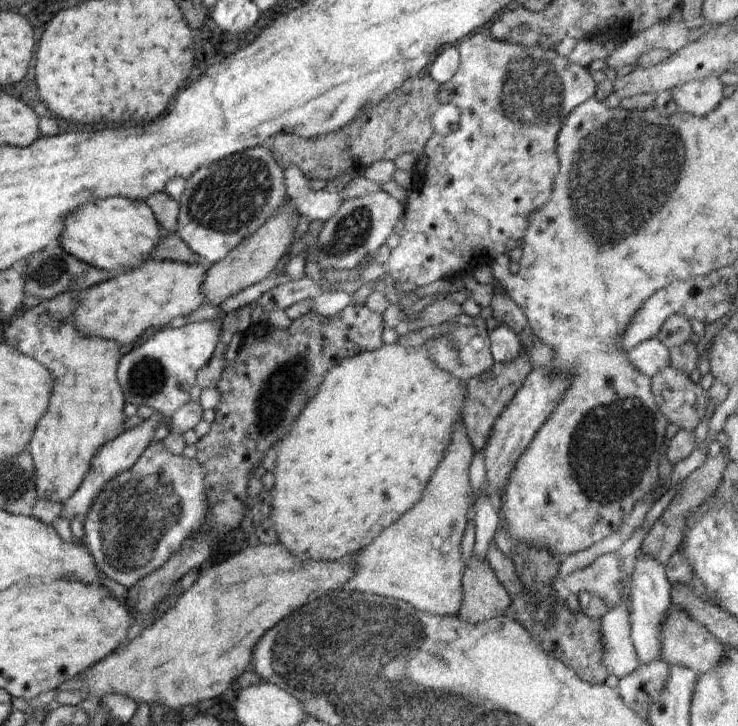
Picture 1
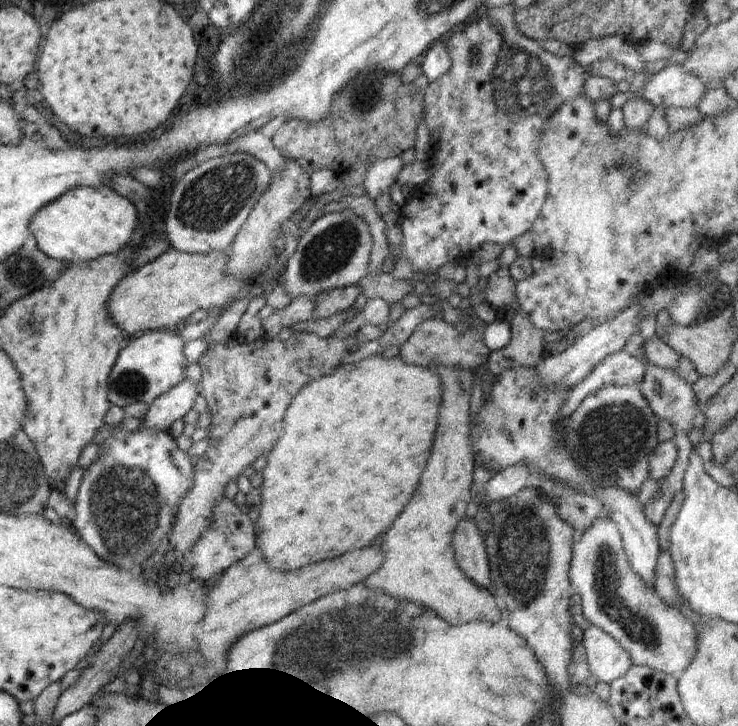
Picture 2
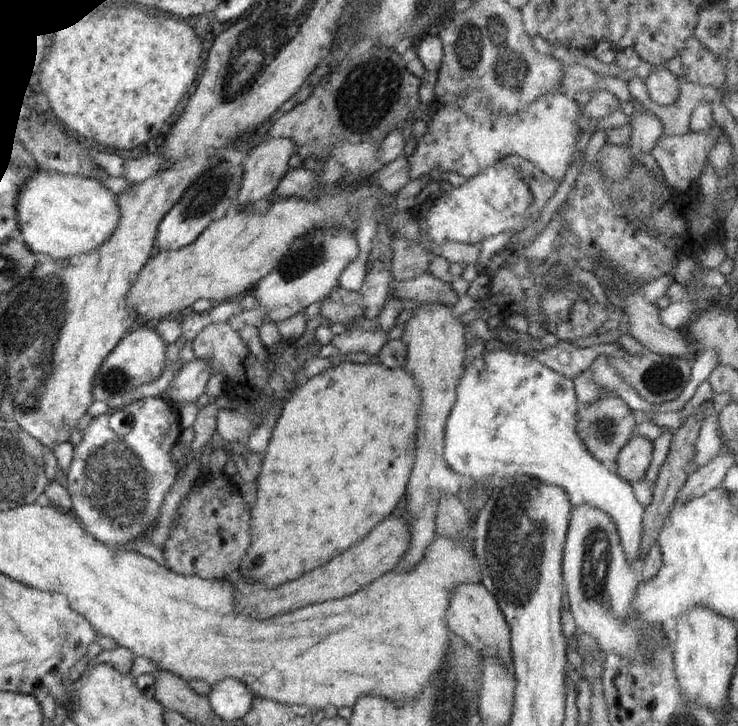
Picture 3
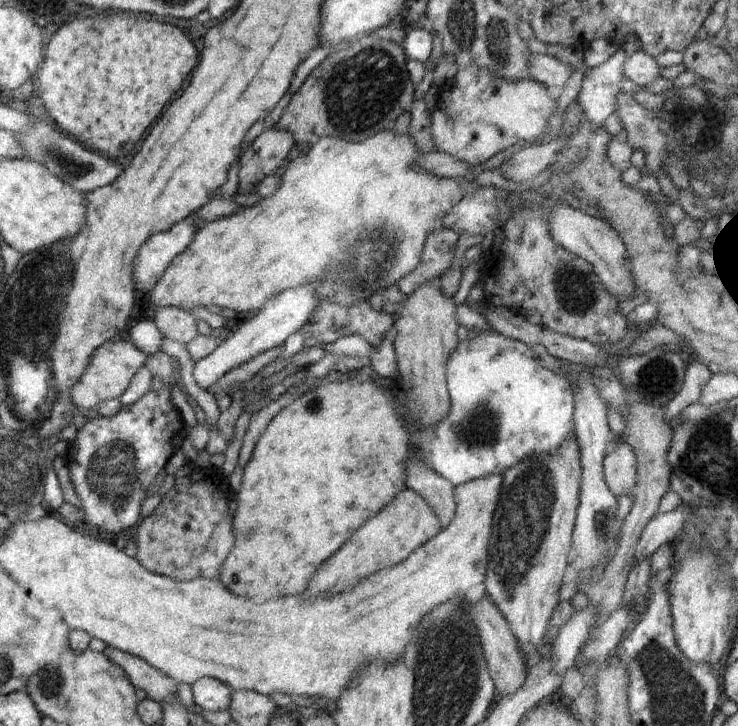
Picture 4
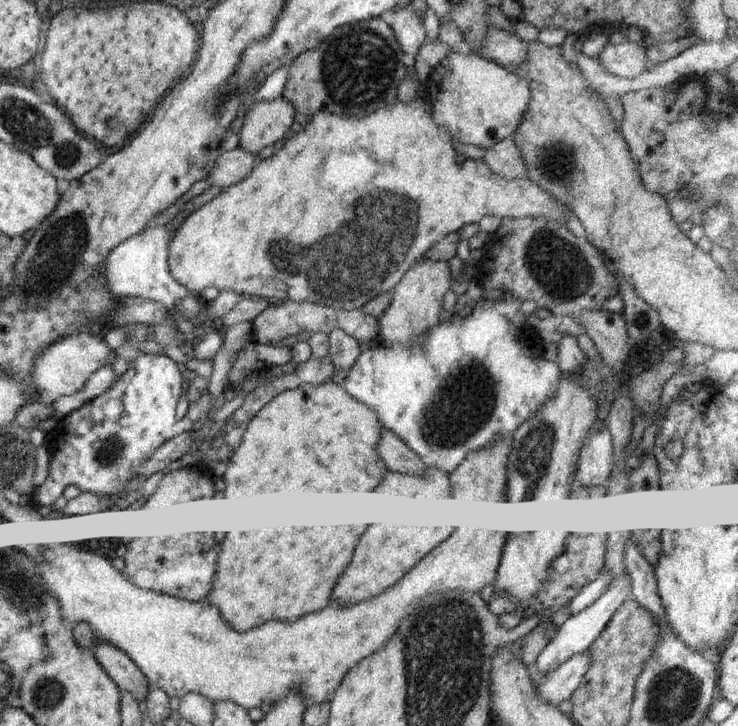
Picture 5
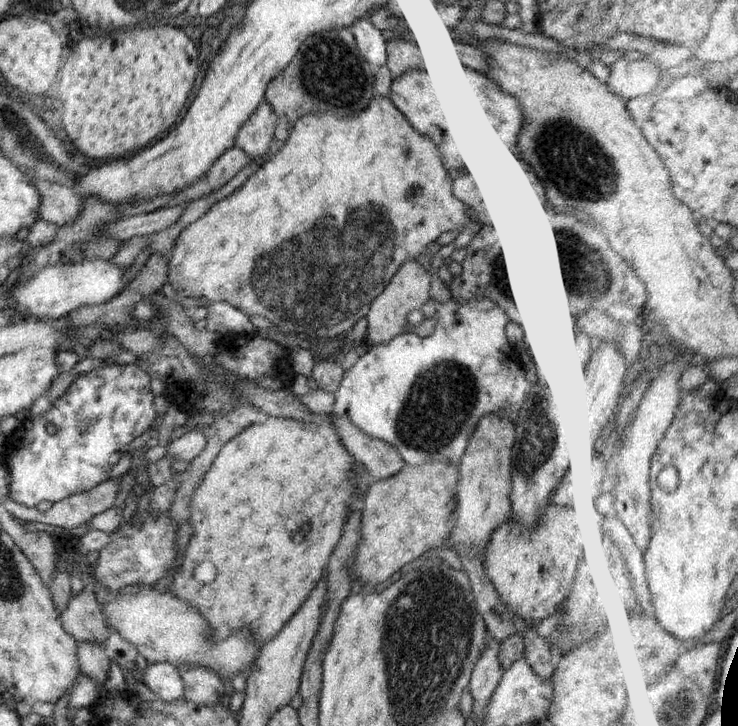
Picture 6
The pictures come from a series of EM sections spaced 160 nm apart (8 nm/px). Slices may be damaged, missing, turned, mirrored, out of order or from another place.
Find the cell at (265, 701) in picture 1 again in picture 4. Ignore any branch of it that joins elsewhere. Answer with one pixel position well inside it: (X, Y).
(210, 694)

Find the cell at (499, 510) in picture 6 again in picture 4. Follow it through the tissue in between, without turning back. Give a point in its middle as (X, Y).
(194, 629)

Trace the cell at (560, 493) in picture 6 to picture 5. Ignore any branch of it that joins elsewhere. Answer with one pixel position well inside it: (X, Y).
(594, 464)

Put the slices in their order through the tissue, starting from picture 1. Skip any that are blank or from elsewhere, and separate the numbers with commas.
1, 2, 3, 4, 5, 6

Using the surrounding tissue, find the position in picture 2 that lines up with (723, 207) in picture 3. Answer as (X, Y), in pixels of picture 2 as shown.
(722, 191)

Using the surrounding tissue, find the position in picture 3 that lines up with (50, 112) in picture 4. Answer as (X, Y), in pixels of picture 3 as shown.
(54, 112)

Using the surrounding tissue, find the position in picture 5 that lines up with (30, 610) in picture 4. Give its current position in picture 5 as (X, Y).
(31, 621)

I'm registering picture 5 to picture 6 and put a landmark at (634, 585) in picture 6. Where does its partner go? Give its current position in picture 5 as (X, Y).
(636, 583)

